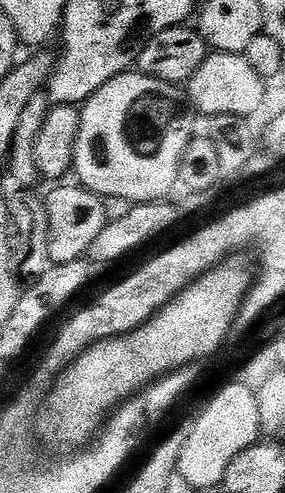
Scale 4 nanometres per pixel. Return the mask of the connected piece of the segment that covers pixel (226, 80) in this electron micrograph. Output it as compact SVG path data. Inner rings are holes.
M208 52L205 63L186 82L185 92L194 108L207 119L217 115L249 117L265 99L264 78L253 71L249 59L242 53ZM200 109L200 110L199 110Z

